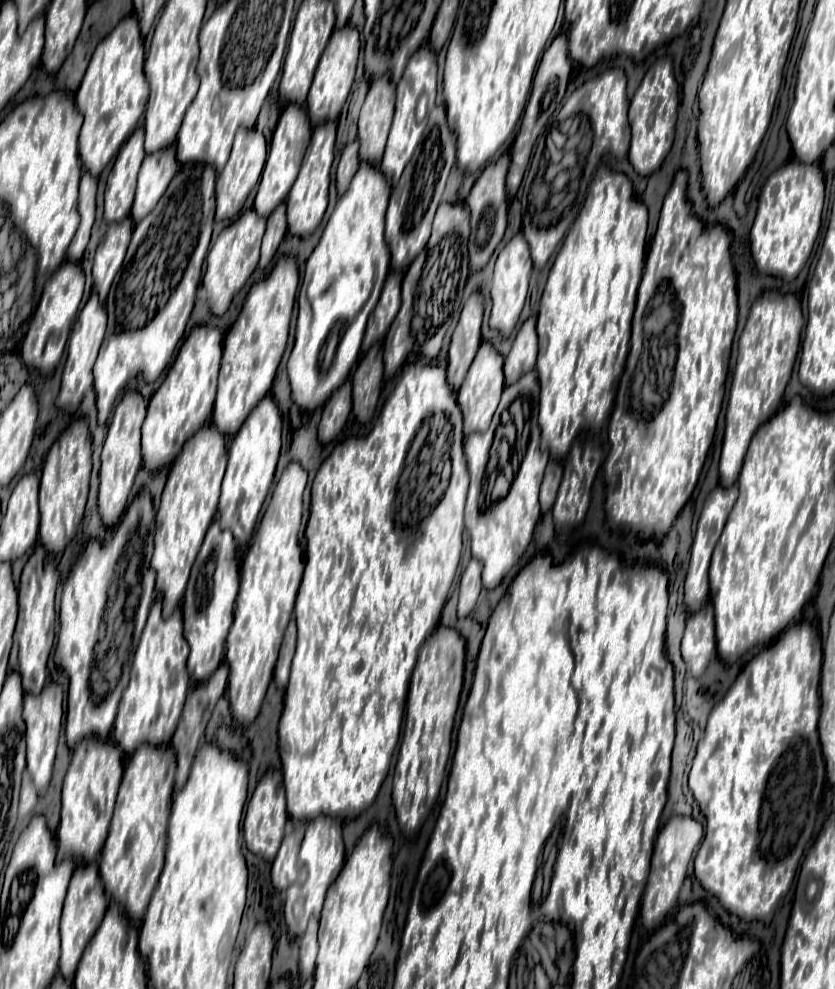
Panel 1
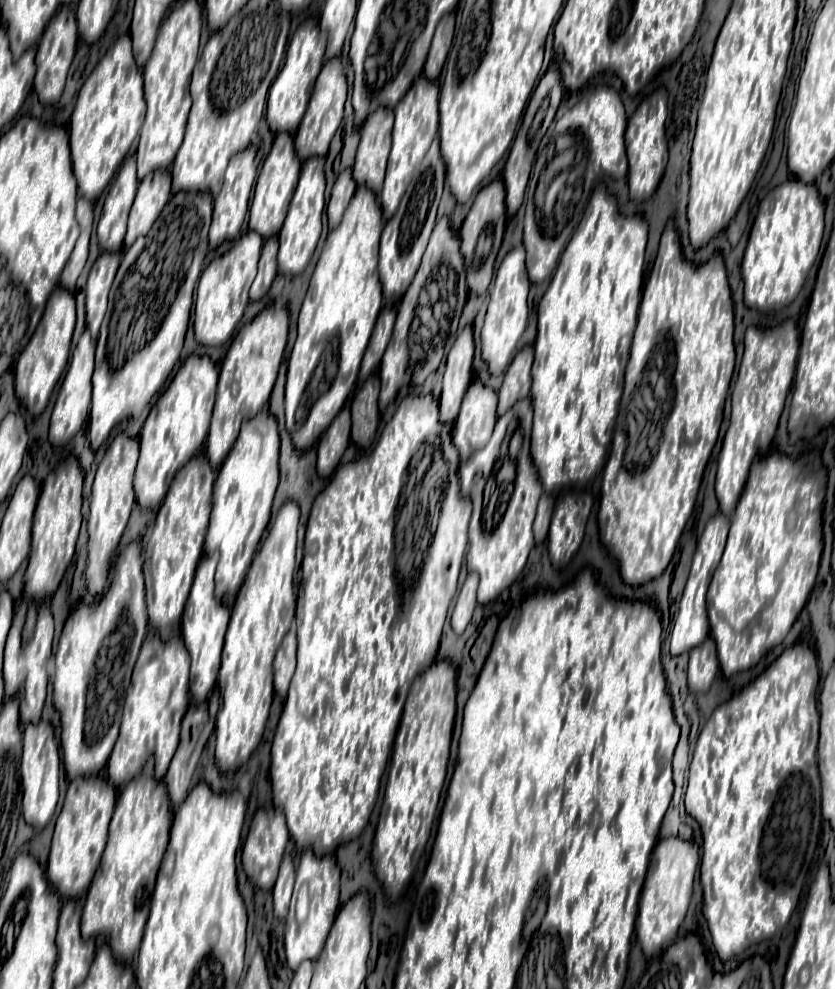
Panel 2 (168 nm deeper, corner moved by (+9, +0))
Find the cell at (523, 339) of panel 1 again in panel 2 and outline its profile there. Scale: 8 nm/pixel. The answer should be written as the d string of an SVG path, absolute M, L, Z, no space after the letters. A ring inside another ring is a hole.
M527 346L515 356L515 360L511 362L511 366L505 372L505 380L499 392L499 408L497 408L499 416L511 410L519 398L529 396L531 364L533 364L533 348Z

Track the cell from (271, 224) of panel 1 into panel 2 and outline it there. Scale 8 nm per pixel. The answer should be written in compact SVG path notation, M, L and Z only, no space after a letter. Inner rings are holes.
M269 238L263 244L259 272L257 272L257 278L251 286L251 302L259 302L269 292L269 288L277 276L277 250L279 250L277 238Z

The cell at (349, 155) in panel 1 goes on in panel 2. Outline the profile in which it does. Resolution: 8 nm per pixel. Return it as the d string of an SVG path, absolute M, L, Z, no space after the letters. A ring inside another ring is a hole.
M343 170L341 176L337 178L333 192L331 192L331 200L327 204L327 218L329 218L329 230L333 230L335 226L339 226L341 218L343 218L343 210L347 210L347 202L351 202L353 194L357 190L355 180L351 178L351 170Z

